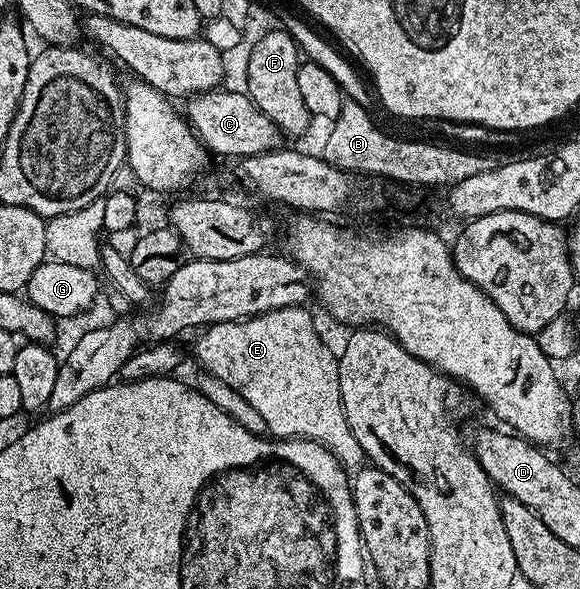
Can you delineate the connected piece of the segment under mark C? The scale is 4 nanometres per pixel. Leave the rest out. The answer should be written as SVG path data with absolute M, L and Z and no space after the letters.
M223 89L202 91L187 100L186 118L189 127L200 136L205 147L213 156L233 155L239 161L267 151L277 150L281 132L277 131L268 118L254 105L247 94L230 93Z

